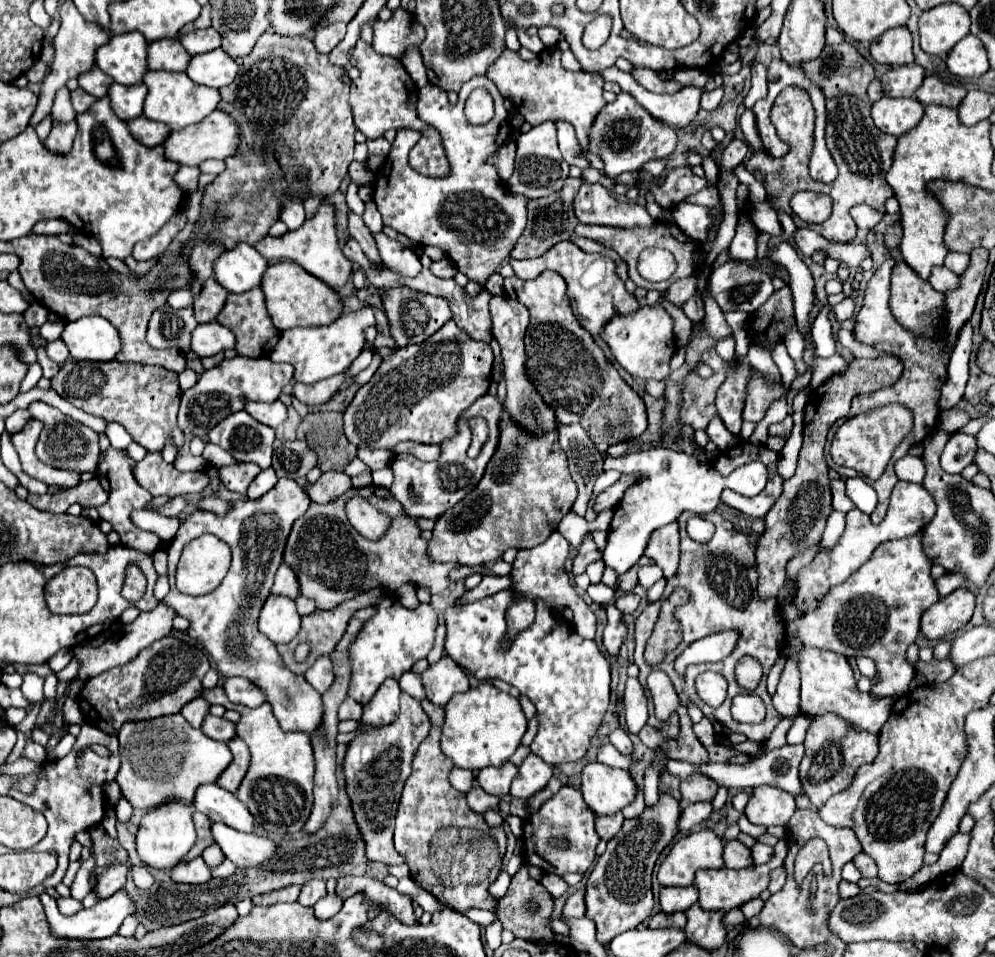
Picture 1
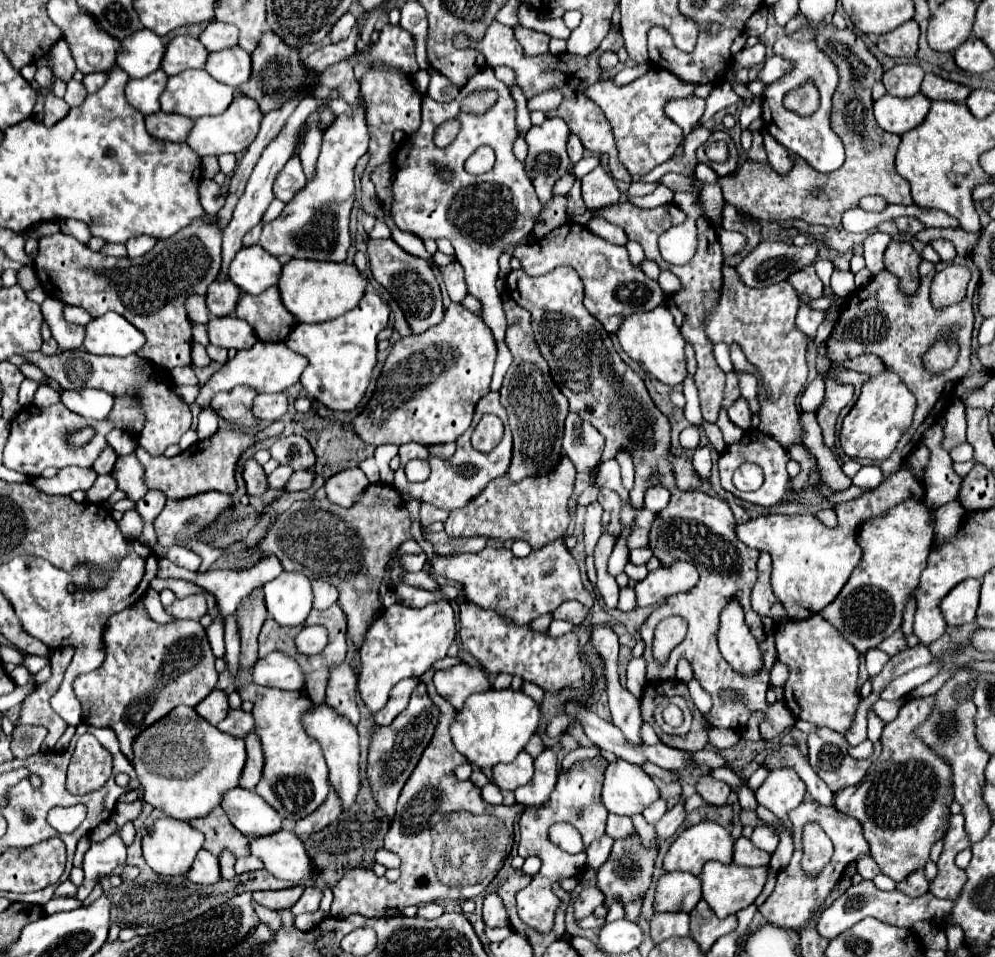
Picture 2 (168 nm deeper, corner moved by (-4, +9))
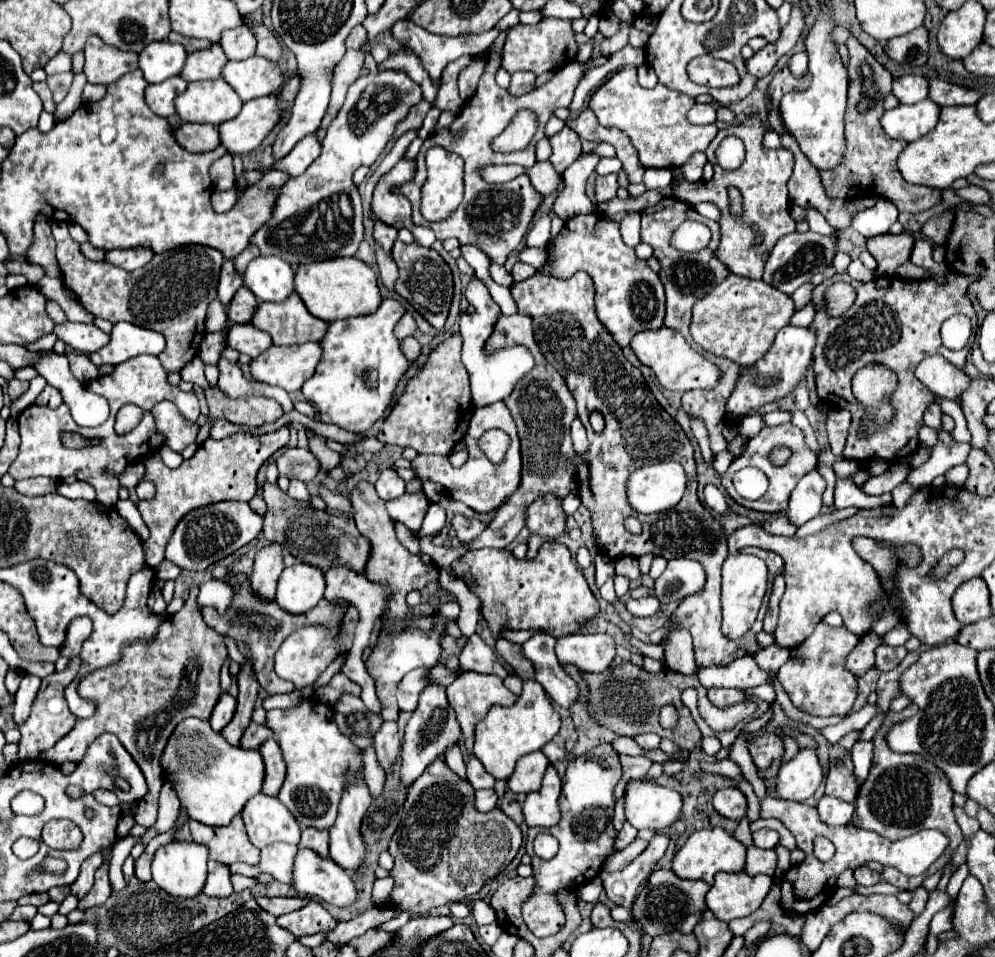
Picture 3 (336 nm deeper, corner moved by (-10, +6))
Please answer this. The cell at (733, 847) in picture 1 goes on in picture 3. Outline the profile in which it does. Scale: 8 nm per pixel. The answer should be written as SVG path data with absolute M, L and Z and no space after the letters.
M749 846L747 848L747 860L745 860L743 872L747 872L749 876L755 876L755 874L773 876L775 868L777 868L775 850L761 850L757 846Z

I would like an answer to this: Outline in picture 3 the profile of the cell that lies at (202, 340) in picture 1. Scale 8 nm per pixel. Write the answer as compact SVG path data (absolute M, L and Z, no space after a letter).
M231 324L227 330L227 346L249 358L257 358L271 344L269 334L257 330L253 324Z

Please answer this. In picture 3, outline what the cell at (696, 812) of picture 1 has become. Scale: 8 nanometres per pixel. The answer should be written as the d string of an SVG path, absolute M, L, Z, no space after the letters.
M655 834L653 840L649 842L649 846L643 850L643 854L639 854L623 870L617 870L617 872L601 870L599 878L603 880L607 898L617 906L631 908L631 902L635 900L639 884L645 880L645 876L649 874L653 864L665 854L667 844L669 844L667 834Z

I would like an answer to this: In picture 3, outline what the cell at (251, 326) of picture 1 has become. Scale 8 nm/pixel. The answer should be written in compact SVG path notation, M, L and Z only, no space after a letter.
M291 292L283 302L261 302L251 324L273 338L275 346L321 340L327 324L307 312L301 298Z

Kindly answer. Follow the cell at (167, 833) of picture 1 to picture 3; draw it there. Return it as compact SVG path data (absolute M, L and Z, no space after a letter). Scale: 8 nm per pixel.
M173 840L155 852L153 880L171 896L193 898L207 878L207 854L203 844Z

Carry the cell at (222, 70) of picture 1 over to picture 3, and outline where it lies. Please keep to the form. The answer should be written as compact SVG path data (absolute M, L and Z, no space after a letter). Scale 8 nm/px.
M251 56L241 62L229 60L223 66L221 76L243 102L275 94L283 84L283 74L277 64L261 56Z

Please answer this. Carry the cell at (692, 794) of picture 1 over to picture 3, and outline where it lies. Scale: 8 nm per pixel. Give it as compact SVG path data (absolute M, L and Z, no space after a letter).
M723 788L713 796L713 808L731 820L741 820L747 812L747 800L739 788Z

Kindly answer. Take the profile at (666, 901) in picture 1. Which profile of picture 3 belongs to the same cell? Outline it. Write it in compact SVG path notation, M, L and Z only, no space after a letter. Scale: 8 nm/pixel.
M657 870L649 878L647 886L641 888L635 900L633 914L641 922L641 928L651 936L663 934L667 930L681 930L683 934L687 934L687 932L693 932L701 914L707 910L705 906L707 890L709 890L709 884L703 880L683 880L675 876L671 870Z

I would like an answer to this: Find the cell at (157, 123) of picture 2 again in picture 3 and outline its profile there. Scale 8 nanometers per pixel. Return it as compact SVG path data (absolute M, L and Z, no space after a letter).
M179 124L173 126L175 140L189 152L207 152L219 146L219 132L213 124Z

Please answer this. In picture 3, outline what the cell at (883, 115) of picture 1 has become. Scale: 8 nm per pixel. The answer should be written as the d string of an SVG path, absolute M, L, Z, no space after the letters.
M925 98L923 102L911 106L899 104L891 110L885 110L881 116L881 126L885 134L889 134L891 138L915 142L929 130L933 130L937 120L939 120L939 106L935 106L935 102Z

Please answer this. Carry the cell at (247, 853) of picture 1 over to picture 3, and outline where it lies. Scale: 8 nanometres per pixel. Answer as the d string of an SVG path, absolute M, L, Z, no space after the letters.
M299 848L293 862L293 888L307 898L321 898L335 906L349 906L355 900L351 874L331 858L321 858L311 848Z

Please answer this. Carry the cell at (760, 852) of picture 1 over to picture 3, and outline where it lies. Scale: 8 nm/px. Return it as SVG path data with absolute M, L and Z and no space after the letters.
M759 830L753 834L753 844L759 848L775 848L779 844L779 834L775 830Z

